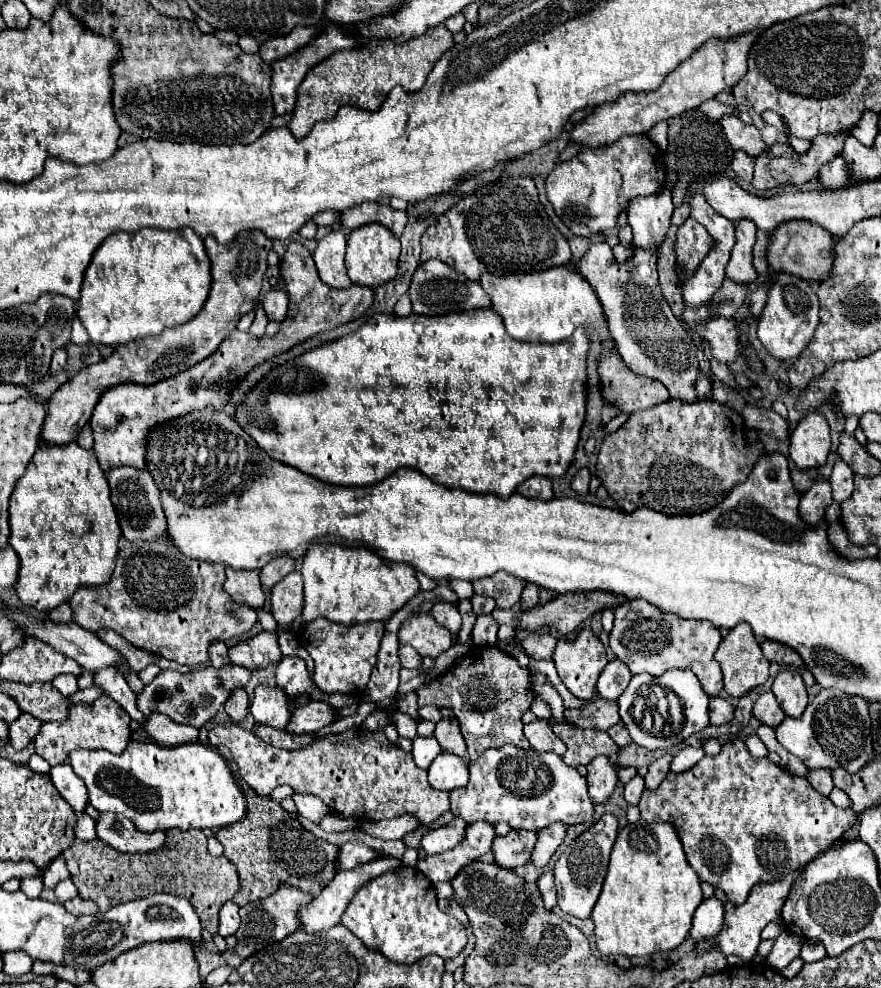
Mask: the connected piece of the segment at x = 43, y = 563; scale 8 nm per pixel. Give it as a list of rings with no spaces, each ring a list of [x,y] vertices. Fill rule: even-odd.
[[[40,440],[40,446],[34,454],[34,458],[30,460],[22,480],[16,482],[16,488],[12,492],[12,498],[10,498],[10,546],[16,550],[18,558],[20,558],[20,578],[16,582],[16,592],[22,600],[24,606],[28,608],[34,608],[34,610],[40,610],[40,612],[46,612],[46,610],[52,610],[56,608],[58,604],[62,604],[64,600],[68,600],[78,586],[102,586],[106,580],[110,580],[112,576],[112,570],[114,570],[114,564],[116,564],[116,554],[118,554],[118,538],[122,536],[120,528],[118,528],[118,516],[114,512],[114,506],[112,506],[112,500],[110,500],[110,488],[108,488],[108,480],[106,480],[106,474],[100,470],[98,466],[98,460],[96,460],[96,454],[90,452],[90,450],[84,450],[80,448],[76,442],[70,442],[70,444],[64,444],[64,446],[50,446],[50,444],[42,444]]]

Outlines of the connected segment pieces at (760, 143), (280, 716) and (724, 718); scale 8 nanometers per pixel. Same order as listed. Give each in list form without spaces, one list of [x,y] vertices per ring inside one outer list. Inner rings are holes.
[[[724,114],[718,120],[718,124],[722,126],[722,130],[728,136],[728,142],[732,144],[734,150],[744,150],[750,156],[758,156],[766,148],[760,132],[754,126],[742,124],[734,114]]]
[[[256,686],[256,694],[250,704],[250,714],[256,724],[266,724],[284,730],[290,722],[290,712],[286,708],[286,694],[280,688]]]
[[[714,696],[714,698],[710,698],[710,712],[708,714],[710,714],[710,724],[720,726],[720,724],[726,724],[734,718],[734,706],[728,700]]]

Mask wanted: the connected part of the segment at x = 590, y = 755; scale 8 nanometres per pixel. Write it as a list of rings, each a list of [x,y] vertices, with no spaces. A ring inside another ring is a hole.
[[[552,724],[552,730],[568,746],[562,760],[572,768],[576,768],[578,764],[586,766],[596,756],[600,756],[600,754],[610,756],[612,752],[618,750],[614,740],[602,730],[568,728],[566,724]]]

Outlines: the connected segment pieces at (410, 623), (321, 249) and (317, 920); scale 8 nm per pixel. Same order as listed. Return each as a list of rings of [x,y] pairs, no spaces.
[[[416,612],[402,622],[398,630],[398,642],[414,646],[422,656],[436,658],[450,648],[452,634],[440,626],[430,612]]]
[[[330,232],[318,240],[318,246],[312,254],[318,274],[324,284],[330,288],[350,288],[352,282],[344,268],[344,250],[346,250],[346,234]]]
[[[382,858],[382,860],[372,860],[366,864],[360,864],[348,872],[338,872],[332,882],[322,890],[322,894],[318,898],[314,898],[314,904],[310,904],[310,908],[304,908],[300,912],[300,920],[302,920],[302,928],[308,932],[318,932],[318,930],[328,930],[332,926],[336,926],[344,914],[344,910],[348,908],[350,900],[356,896],[356,892],[366,886],[370,880],[374,880],[376,876],[382,876],[384,872],[390,872],[394,868],[400,866],[398,858]]]

